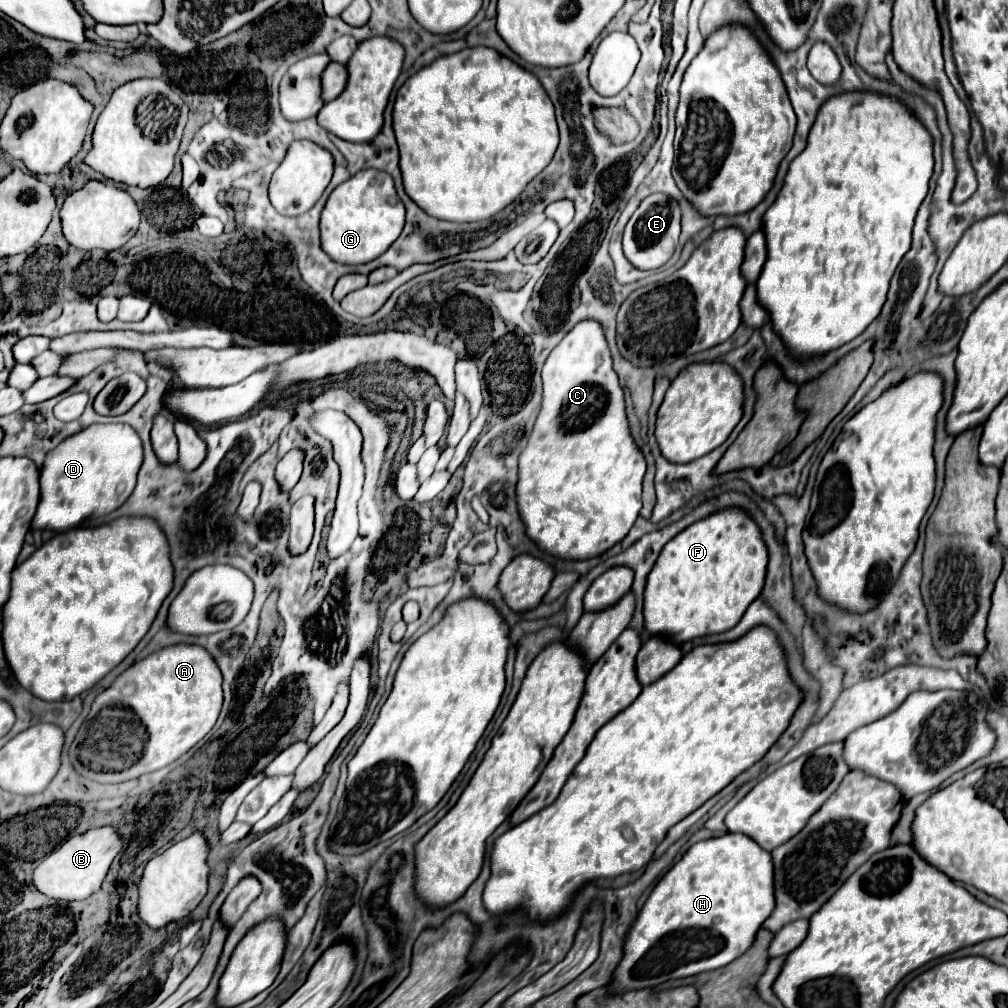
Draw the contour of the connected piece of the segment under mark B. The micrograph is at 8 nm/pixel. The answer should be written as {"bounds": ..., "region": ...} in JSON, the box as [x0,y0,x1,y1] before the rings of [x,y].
{"bounds":[32,826,122,902],"region":[[[102,826],[78,836],[70,836],[66,842],[62,842],[56,850],[52,850],[40,860],[40,864],[32,874],[32,884],[40,894],[56,902],[84,900],[100,890],[108,866],[112,864],[114,856],[120,850],[122,850],[122,838],[110,826]]]}

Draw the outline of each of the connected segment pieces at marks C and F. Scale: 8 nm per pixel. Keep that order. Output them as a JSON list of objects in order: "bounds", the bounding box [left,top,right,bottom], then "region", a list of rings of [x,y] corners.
[{"bounds":[516,320,646,560],"region":[[[582,320],[578,322],[566,336],[564,340],[550,352],[544,368],[542,368],[542,382],[544,382],[544,396],[542,396],[542,408],[540,414],[534,422],[534,428],[530,432],[528,438],[528,446],[522,450],[520,454],[520,468],[518,468],[518,484],[516,484],[516,502],[518,502],[518,510],[520,510],[520,518],[526,526],[526,534],[528,538],[538,546],[538,550],[542,550],[544,554],[550,554],[554,558],[560,560],[590,560],[596,558],[600,554],[604,554],[606,550],[610,550],[614,544],[618,544],[634,526],[638,512],[642,508],[642,478],[646,472],[646,462],[642,452],[636,448],[632,436],[630,436],[630,428],[628,428],[628,420],[626,420],[626,406],[624,406],[624,390],[618,384],[616,372],[612,370],[612,358],[610,358],[610,350],[602,332],[602,326],[596,320]]]},{"bounds":[642,508,768,646],"region":[[[736,508],[720,510],[688,526],[664,546],[660,558],[656,560],[656,566],[648,574],[644,590],[644,608],[642,608],[644,630],[648,632],[648,636],[670,638],[678,646],[706,634],[720,634],[730,630],[740,622],[746,608],[758,598],[764,586],[766,564],[768,564],[768,552],[760,538],[760,530],[742,510]]]}]

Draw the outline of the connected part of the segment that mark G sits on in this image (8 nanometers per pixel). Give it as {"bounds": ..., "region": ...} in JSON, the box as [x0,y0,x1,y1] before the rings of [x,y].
{"bounds":[322,170,404,264],"region":[[[362,170],[342,182],[328,198],[322,220],[322,250],[340,264],[366,264],[384,254],[404,228],[404,204],[396,194],[394,180],[386,172]]]}

